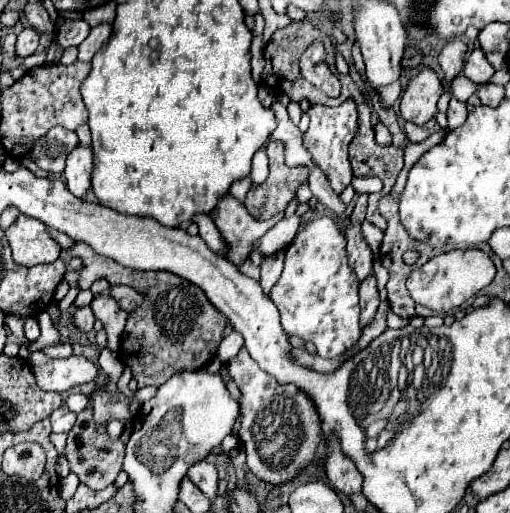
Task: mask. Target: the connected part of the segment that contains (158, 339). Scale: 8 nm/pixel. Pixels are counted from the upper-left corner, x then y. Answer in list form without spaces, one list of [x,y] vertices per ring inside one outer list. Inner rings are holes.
[[[75,243],[67,251],[71,257],[79,257],[83,261],[79,275],[81,289],[89,289],[93,281],[103,277],[111,285],[131,285],[135,289],[147,291],[145,303],[137,307],[135,313],[129,313],[119,349],[123,363],[133,369],[133,377],[139,381],[139,387],[159,387],[181,369],[195,371],[211,363],[223,339],[221,333],[227,325],[227,317],[209,303],[197,285],[169,271],[135,271],[117,265],[113,259],[97,255],[87,243]]]

